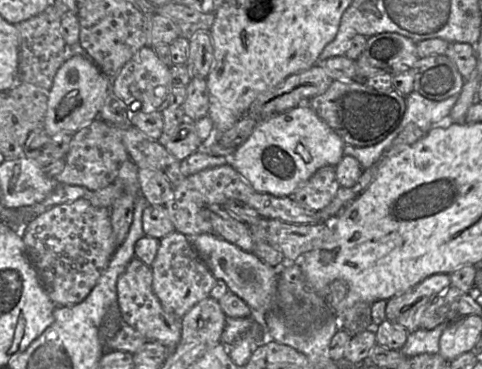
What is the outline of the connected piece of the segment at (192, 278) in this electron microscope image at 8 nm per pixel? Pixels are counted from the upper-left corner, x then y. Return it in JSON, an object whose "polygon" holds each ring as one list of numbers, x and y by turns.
{"polygon":[[176,231,159,240,159,248,150,268,153,275,153,292,163,308,179,319,198,302,210,297,210,291,216,283,216,279,189,238]]}

